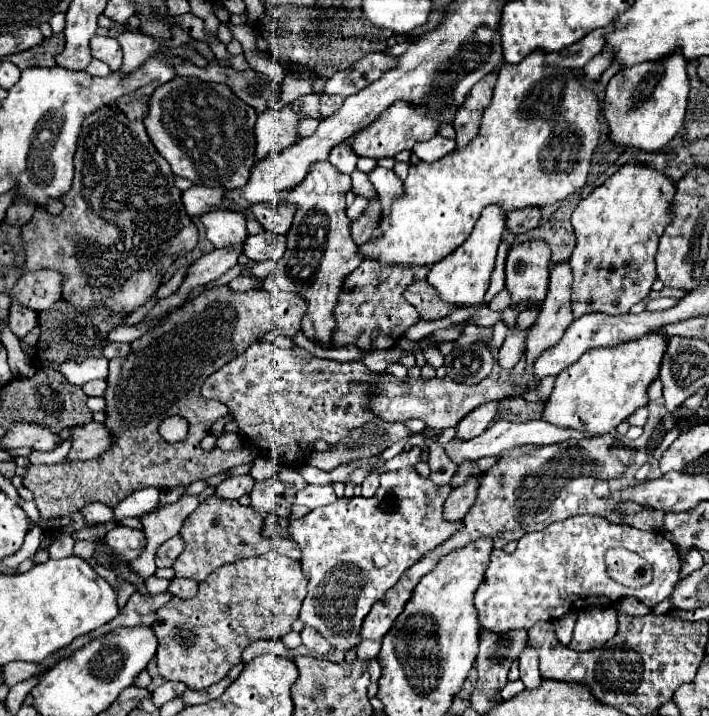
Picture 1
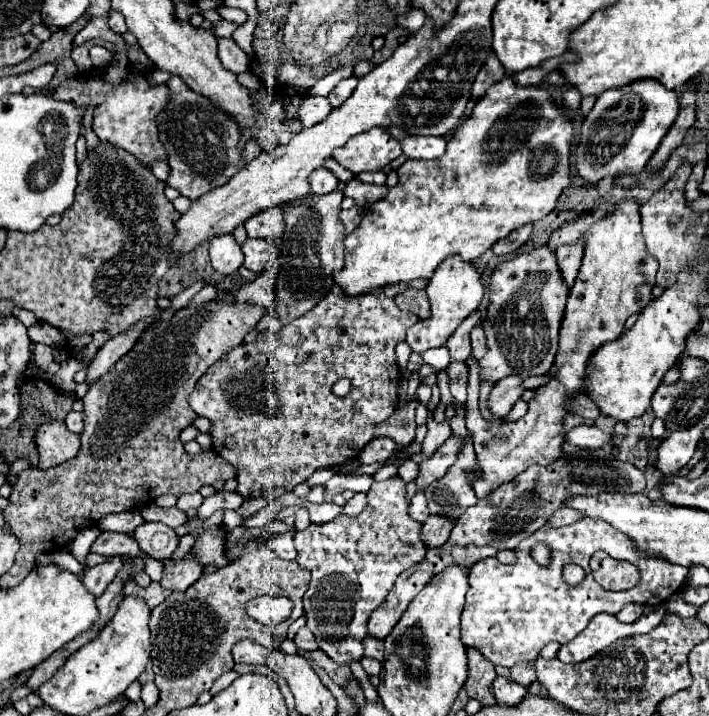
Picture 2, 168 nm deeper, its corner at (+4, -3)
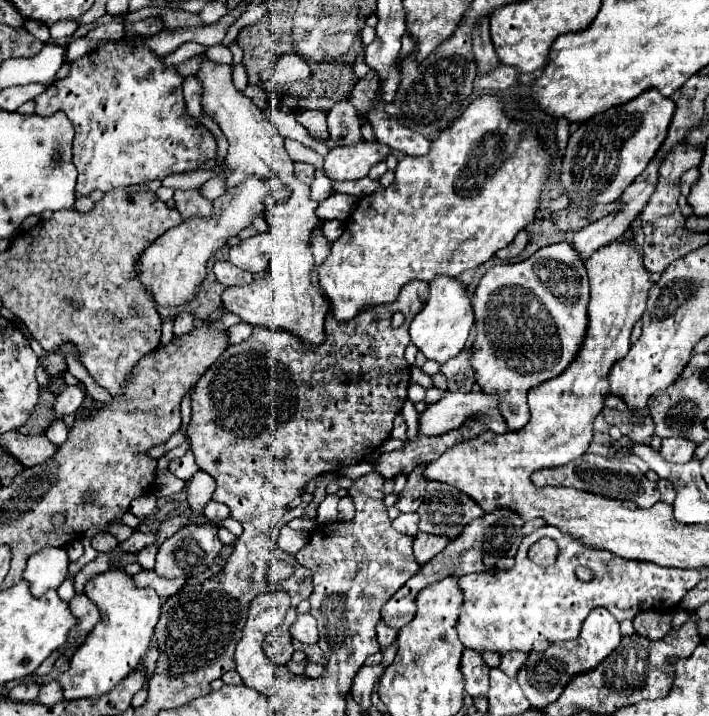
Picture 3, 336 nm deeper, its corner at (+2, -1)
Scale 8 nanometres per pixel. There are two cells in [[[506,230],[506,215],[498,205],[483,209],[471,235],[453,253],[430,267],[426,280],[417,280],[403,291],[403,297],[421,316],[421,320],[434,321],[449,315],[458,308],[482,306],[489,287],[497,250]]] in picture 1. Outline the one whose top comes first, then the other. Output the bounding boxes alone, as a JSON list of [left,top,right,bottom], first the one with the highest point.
[[426,205,506,308],[403,280,458,321]]

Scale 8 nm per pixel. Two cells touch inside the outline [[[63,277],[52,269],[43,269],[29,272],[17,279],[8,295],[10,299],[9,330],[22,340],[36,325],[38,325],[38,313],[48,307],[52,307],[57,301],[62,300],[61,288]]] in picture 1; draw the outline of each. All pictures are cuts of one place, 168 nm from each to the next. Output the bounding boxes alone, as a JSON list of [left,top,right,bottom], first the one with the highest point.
[[8,269,62,314],[9,304,38,340]]

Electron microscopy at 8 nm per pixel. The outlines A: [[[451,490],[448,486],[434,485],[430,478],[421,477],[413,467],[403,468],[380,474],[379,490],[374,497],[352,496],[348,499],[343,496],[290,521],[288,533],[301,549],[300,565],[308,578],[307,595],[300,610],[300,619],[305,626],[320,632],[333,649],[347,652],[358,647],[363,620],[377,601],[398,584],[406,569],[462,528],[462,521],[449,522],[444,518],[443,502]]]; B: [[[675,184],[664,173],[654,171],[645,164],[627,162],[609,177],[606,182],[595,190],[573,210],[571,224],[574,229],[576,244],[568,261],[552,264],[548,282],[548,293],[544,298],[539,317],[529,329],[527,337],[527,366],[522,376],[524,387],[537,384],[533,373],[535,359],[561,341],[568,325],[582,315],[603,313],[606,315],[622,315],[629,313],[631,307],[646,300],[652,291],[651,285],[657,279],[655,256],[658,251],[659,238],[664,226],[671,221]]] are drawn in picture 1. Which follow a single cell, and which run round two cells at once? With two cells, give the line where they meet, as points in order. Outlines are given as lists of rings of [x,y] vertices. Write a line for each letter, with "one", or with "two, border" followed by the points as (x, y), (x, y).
A: one
B: two, border (569, 260), (572, 275), (570, 292), (571, 315), (574, 319)

